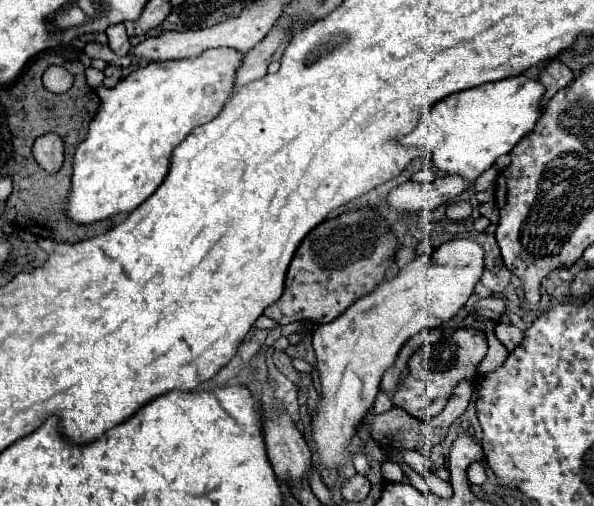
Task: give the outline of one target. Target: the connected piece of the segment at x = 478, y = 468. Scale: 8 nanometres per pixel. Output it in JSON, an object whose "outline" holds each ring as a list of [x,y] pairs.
{"outline":[[[472,462],[468,466],[468,480],[470,480],[470,484],[476,484],[476,486],[482,486],[484,484],[486,470],[484,470],[484,464],[482,462]]]}

